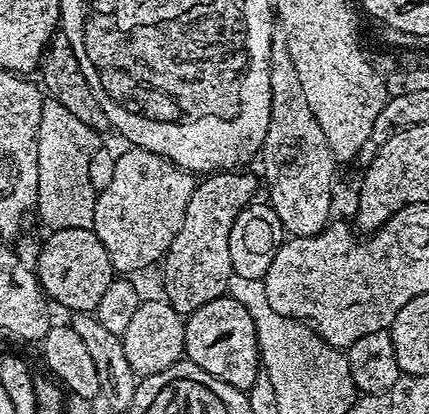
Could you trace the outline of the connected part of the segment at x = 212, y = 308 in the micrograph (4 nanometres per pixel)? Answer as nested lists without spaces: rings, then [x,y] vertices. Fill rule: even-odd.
[[[222,296],[203,304],[184,319],[184,357],[194,362],[203,372],[231,384],[237,390],[250,390],[262,369],[261,355],[257,348],[255,324],[251,312],[239,300]]]

